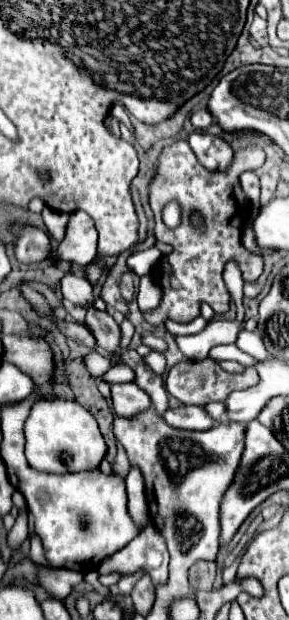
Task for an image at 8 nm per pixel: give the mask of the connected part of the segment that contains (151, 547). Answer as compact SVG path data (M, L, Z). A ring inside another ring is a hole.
M154 525L146 527L136 539L132 539L130 551L118 551L112 557L104 559L100 563L100 567L98 567L98 573L106 575L115 571L123 576L124 571L126 573L134 573L134 571L140 571L140 569L148 571L148 575L152 577L154 585L164 585L168 581L168 549L166 549L164 537L158 535L158 531L156 531Z

